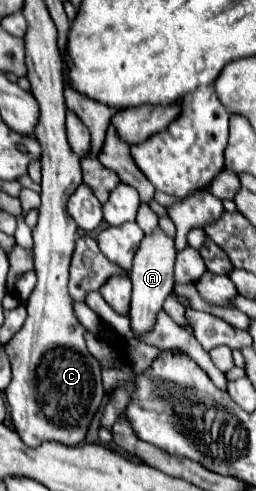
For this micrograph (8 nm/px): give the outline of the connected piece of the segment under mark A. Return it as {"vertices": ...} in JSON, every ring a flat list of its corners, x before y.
{"vertices":[[160,228,142,240,134,256,134,266,130,270,130,280,132,280,130,324,134,334,144,336,154,328,156,316,162,310,164,298,174,290,174,260,176,260,174,240,168,238]]}

